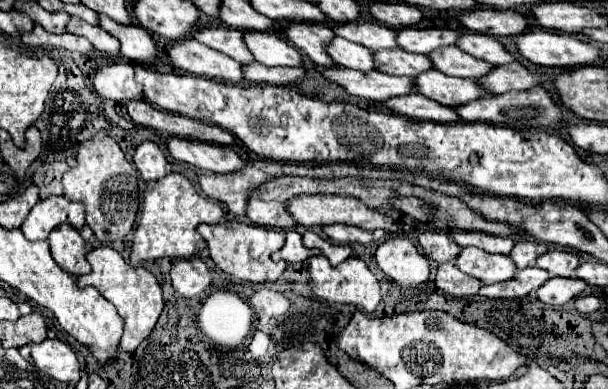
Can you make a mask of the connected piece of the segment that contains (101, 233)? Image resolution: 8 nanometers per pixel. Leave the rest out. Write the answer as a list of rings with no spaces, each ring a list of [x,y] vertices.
[[[99,131],[95,137],[81,143],[77,153],[77,165],[63,175],[61,183],[67,199],[85,205],[87,225],[103,245],[123,239],[133,229],[139,205],[137,171],[125,159],[125,153],[117,145],[117,141],[111,139],[105,131]]]

